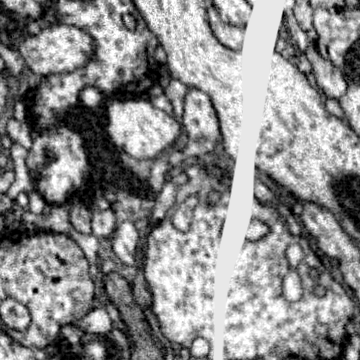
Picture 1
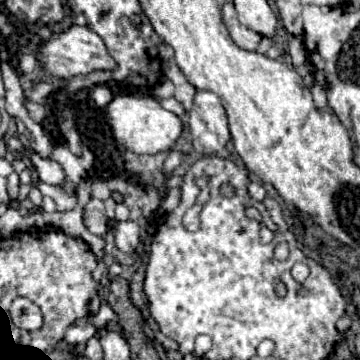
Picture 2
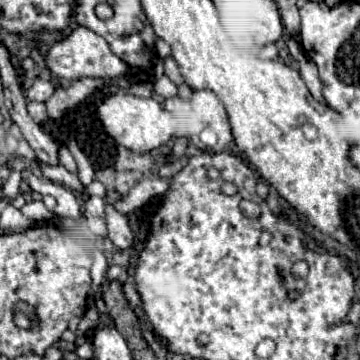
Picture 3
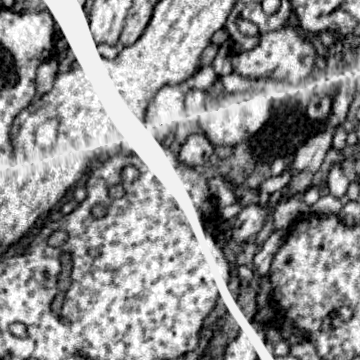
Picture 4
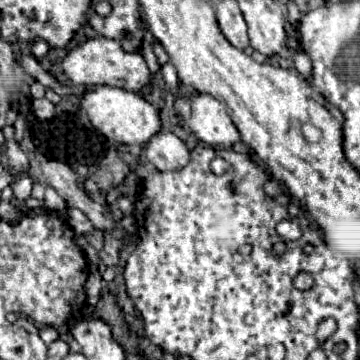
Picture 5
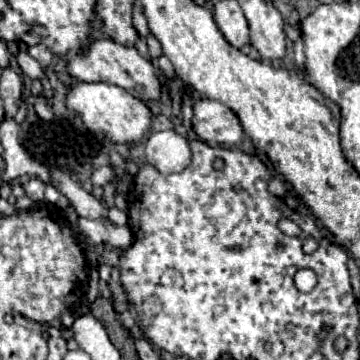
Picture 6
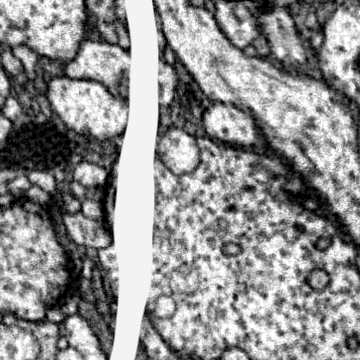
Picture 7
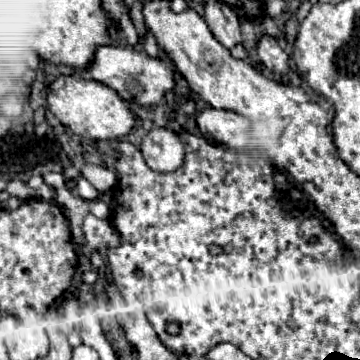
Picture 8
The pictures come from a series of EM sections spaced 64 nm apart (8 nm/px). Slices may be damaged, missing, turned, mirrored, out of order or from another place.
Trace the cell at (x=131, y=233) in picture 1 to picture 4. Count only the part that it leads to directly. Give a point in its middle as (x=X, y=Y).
(x=249, y=221)

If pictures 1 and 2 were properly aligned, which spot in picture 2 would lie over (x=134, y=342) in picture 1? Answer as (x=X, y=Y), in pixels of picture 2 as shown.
(x=136, y=342)

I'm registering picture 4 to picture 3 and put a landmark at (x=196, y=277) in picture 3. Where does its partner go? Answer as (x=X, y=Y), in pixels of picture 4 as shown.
(x=151, y=281)

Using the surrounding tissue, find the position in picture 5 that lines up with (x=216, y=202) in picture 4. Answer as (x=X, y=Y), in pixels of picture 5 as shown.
(x=143, y=203)

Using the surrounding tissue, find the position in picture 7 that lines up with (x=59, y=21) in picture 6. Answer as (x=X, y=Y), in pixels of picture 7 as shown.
(x=44, y=20)

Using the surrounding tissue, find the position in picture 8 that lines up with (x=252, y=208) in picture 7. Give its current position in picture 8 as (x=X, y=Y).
(x=239, y=209)

